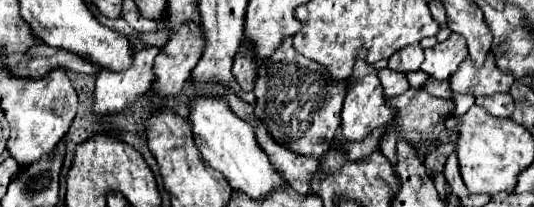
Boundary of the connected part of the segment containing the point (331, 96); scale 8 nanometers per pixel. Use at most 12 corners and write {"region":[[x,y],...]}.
{"region":[[292,37],[262,61],[254,115],[296,155],[320,159],[346,83],[318,89]]}

